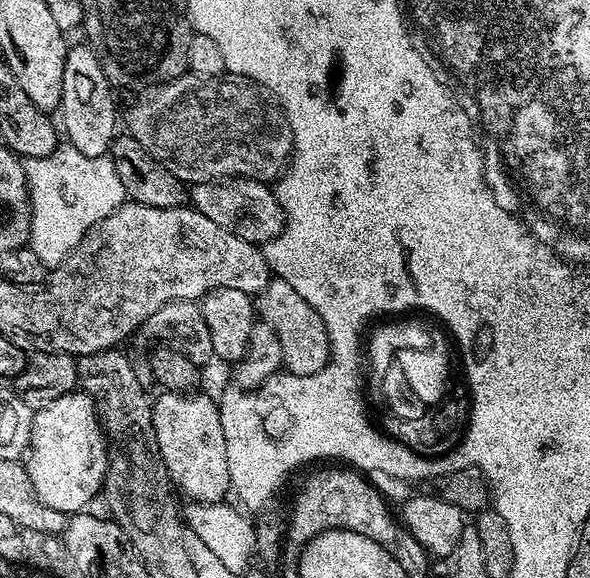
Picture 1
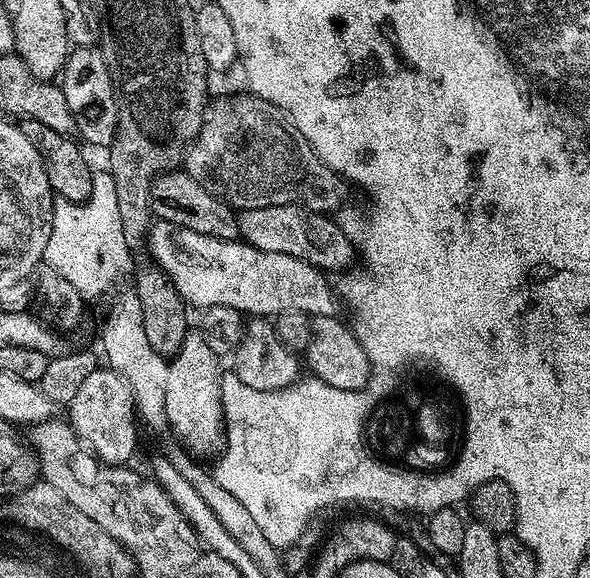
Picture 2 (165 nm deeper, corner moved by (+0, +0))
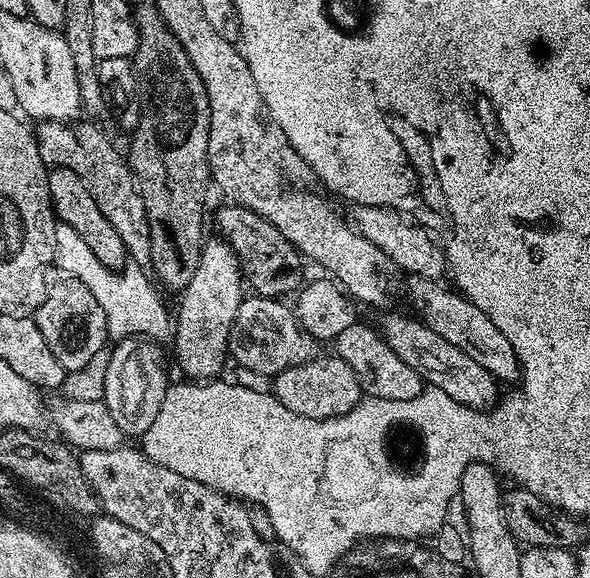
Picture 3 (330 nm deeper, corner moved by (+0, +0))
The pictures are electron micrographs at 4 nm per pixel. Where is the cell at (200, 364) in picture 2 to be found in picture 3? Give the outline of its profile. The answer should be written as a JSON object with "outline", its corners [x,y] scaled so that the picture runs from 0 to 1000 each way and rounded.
{"outline":[[[373,412],[351,417],[341,427],[329,481],[303,507],[305,542],[295,547],[298,623],[320,659],[353,661],[375,649],[386,616],[386,580],[410,517],[407,484],[410,491],[410,465],[390,424]]]}

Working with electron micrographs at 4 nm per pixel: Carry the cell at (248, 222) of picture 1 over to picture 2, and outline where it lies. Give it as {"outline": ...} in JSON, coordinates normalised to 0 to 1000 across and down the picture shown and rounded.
{"outline":[[[503,353],[492,356],[458,356],[456,360],[415,360],[405,369],[407,408],[412,420],[431,426],[446,436],[458,439],[492,439],[492,446],[515,450],[541,464],[544,472],[568,474],[581,472],[600,450],[600,424],[585,405],[581,393],[575,386],[563,382],[564,375],[556,370],[524,367],[520,360],[508,360]]]}

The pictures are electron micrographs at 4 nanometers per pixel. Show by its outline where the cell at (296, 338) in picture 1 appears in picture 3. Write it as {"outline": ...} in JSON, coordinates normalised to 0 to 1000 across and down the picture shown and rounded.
{"outline":[[[598,557],[573,578],[566,590],[568,614],[576,616],[593,633],[593,640],[610,659],[610,670],[625,687],[641,692],[669,692],[681,696],[688,689],[702,689],[712,676],[717,676],[722,664],[715,661],[714,645],[703,644],[661,599],[651,590],[636,566],[622,567],[610,557]]]}

